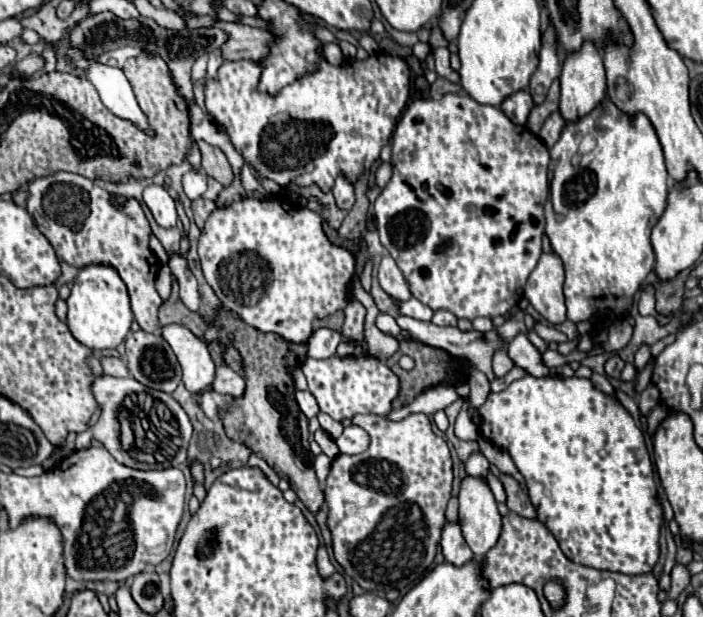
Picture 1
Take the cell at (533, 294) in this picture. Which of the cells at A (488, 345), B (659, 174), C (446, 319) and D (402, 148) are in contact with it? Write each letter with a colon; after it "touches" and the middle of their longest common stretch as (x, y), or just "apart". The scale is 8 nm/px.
A: apart
B: touches (563, 283)
C: apart
D: touches (531, 272)

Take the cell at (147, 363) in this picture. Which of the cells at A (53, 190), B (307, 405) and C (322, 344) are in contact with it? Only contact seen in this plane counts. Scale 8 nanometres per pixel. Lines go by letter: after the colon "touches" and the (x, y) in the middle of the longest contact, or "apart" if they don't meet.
A: touches (149, 332)
B: apart
C: apart

